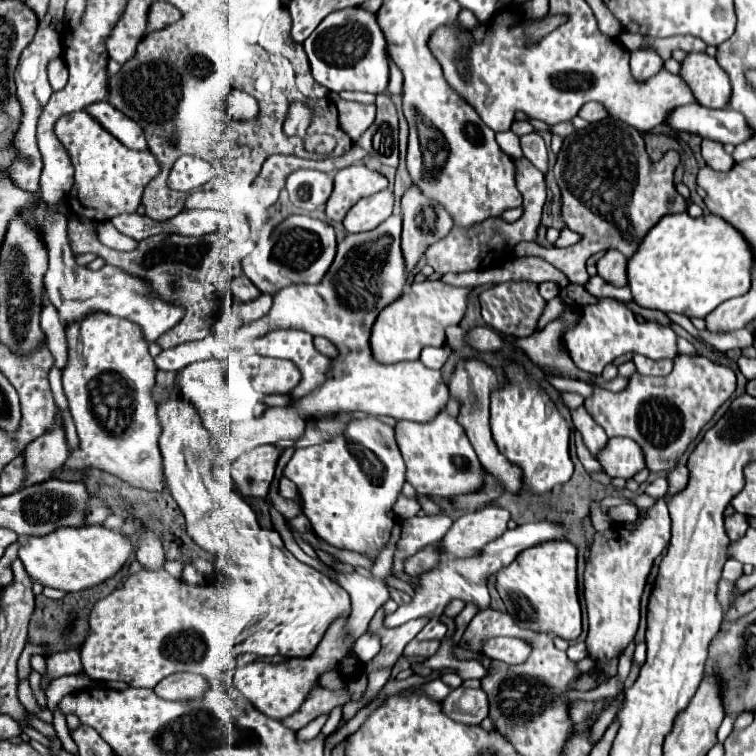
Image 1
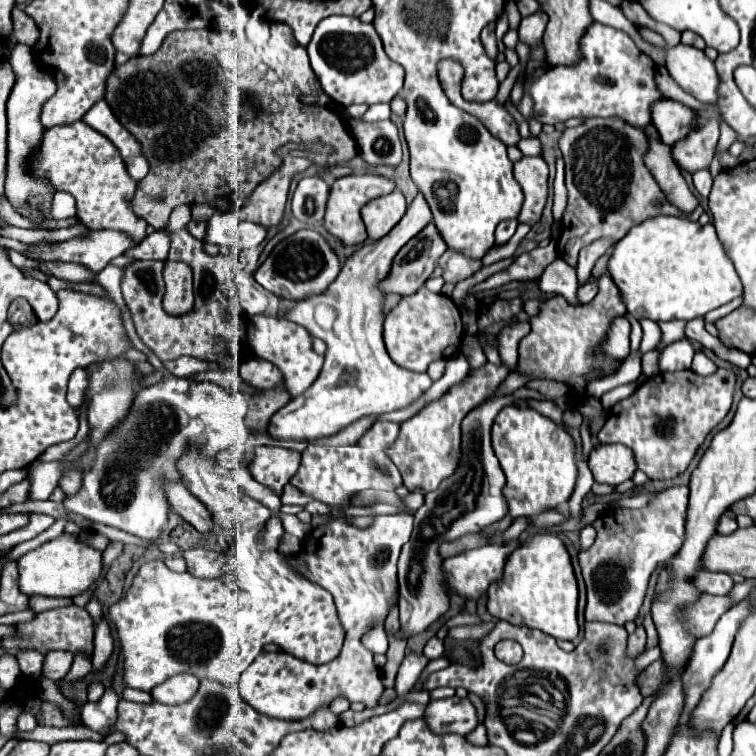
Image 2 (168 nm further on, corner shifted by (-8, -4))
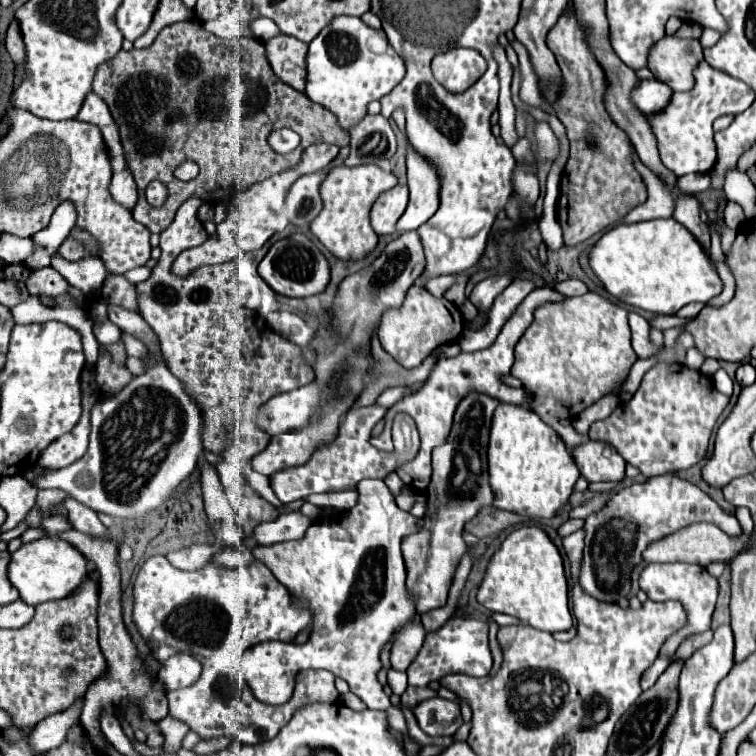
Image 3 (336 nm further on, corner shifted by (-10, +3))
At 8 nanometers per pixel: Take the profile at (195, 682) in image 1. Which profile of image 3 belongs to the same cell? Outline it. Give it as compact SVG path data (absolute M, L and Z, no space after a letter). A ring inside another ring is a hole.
M177 653L169 657L159 669L161 683L167 691L193 685L199 679L199 675L201 675L199 661L187 653Z

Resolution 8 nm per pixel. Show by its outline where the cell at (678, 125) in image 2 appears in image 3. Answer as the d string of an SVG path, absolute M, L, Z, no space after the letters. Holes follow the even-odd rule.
M645 79L645 81L639 81L637 87L631 91L631 101L639 111L643 111L645 115L651 115L651 113L657 113L657 109L663 109L663 105L667 105L667 101L671 99L671 93L673 91L661 81Z

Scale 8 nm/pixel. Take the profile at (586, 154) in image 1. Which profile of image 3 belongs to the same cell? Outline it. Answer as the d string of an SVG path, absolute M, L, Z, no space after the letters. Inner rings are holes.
M575 11L571 15L561 15L559 23L547 35L547 45L563 71L563 89L551 107L565 125L571 143L571 157L561 179L563 201L559 205L559 223L565 243L575 245L611 227L633 207L645 203L647 187L633 167L629 137L611 121L609 113L605 111L605 75L585 43L585 31L577 23Z

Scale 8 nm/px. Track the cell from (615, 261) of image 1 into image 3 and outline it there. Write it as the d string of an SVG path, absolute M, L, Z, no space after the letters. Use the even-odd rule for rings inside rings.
M587 293L569 297L563 303L547 303L535 311L535 319L525 335L515 345L515 363L511 375L523 383L531 395L527 409L535 411L549 427L553 427L567 448L582 444L586 439L573 426L561 425L563 419L575 419L589 405L611 393L617 383L629 375L637 355L631 347L627 309Z

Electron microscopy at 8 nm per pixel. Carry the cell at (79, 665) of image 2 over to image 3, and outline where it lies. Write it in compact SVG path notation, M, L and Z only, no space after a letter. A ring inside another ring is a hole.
M79 699L67 713L57 713L43 719L31 735L31 747L35 751L47 751L47 749L59 747L63 737L67 737L67 729L79 721L81 705L83 705L83 699Z

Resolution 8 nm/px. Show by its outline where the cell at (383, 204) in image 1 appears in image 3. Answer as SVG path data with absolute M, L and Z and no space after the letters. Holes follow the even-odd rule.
M395 185L379 195L371 209L371 225L377 235L393 235L397 221L407 207L407 185Z

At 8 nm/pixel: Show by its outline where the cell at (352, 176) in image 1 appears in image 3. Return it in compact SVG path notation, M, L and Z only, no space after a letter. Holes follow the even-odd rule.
M357 165L357 167L333 167L323 179L319 193L323 209L309 223L309 233L317 237L337 259L343 261L361 261L377 247L377 233L369 223L369 211L375 199L397 185L397 177L379 169L377 165Z

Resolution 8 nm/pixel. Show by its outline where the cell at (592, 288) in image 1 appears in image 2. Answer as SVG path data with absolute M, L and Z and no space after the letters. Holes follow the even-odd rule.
M593 280L593 282L587 282L585 286L581 286L581 288L577 290L577 296L579 296L579 300L581 300L583 304L589 304L589 302L595 298L597 292L599 292L599 286L597 286L597 282Z

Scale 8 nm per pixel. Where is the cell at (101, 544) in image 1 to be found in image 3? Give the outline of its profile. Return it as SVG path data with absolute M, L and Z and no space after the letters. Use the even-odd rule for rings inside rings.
M43 537L25 543L11 555L11 563L7 567L7 577L11 585L15 585L15 589L19 591L19 599L33 607L45 601L67 597L73 589L79 587L85 575L87 575L87 559L67 541L61 541L57 537Z

